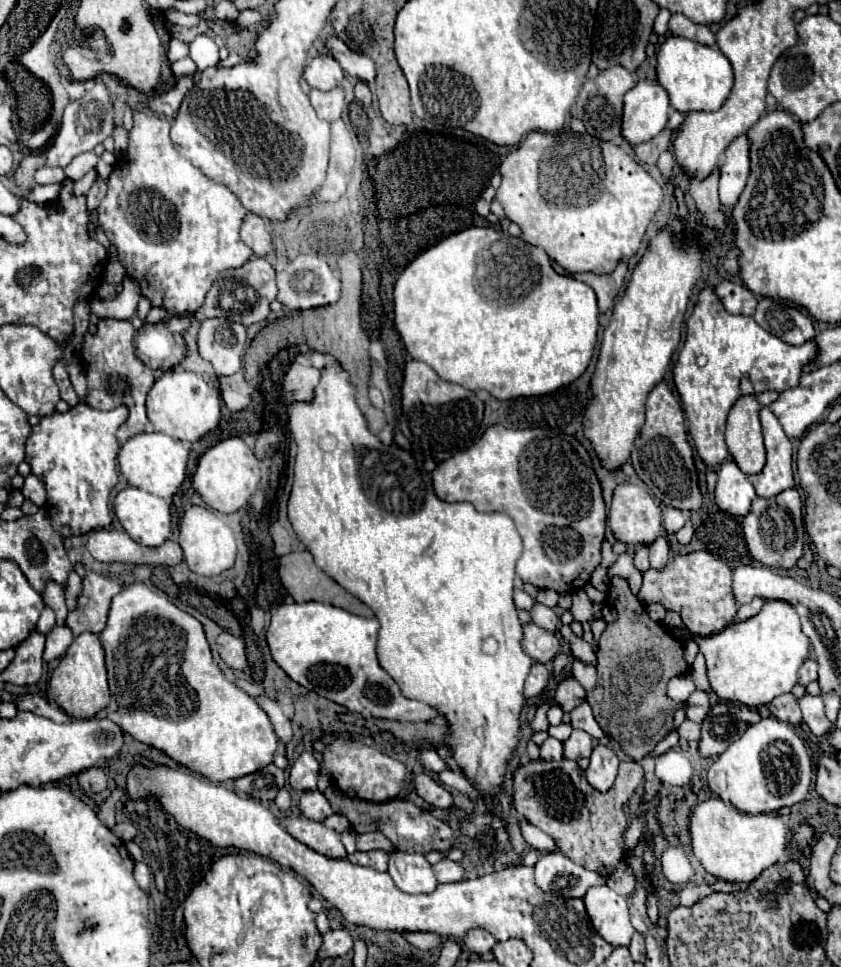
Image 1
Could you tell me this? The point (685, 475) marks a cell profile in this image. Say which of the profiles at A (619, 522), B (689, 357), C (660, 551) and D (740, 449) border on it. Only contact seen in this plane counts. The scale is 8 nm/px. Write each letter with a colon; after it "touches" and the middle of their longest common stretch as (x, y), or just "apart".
A: touches (651, 494)
B: touches (685, 421)
C: apart
D: apart

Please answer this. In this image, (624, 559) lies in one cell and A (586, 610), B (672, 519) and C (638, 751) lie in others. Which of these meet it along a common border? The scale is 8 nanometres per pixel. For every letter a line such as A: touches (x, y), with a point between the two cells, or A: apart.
A: apart
B: apart
C: touches (627, 581)

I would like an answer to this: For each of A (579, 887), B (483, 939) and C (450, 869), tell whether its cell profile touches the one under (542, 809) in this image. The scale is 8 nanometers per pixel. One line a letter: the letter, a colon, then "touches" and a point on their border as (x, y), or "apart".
A: touches (580, 864)
B: apart
C: apart

